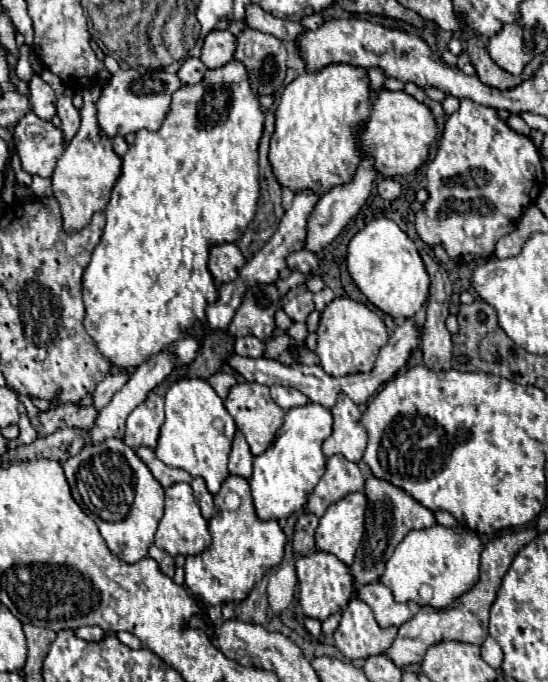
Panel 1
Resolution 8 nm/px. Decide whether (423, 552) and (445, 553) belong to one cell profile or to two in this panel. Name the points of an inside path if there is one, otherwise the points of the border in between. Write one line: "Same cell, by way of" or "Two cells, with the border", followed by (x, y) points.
Same cell, by way of (436, 548)

